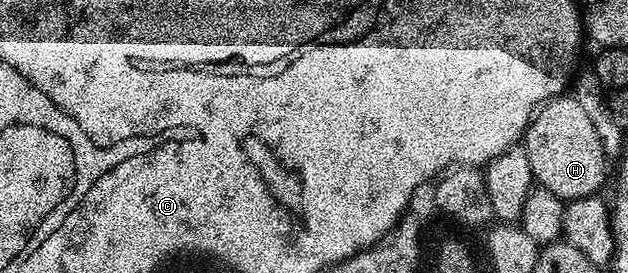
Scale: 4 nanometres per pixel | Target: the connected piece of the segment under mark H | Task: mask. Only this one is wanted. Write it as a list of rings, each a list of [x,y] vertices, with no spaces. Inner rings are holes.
[[[573,96],[550,99],[530,120],[524,135],[528,164],[532,164],[534,181],[539,187],[563,200],[592,196],[606,182],[608,152],[592,128],[592,119],[576,104]]]

